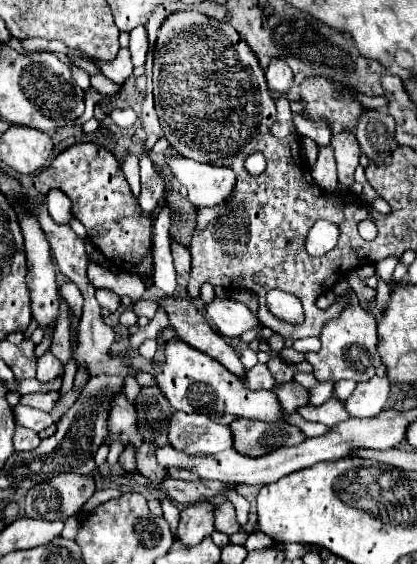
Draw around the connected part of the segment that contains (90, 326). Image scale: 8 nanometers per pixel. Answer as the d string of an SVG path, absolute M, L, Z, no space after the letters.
M84 297L84 313L78 325L78 349L76 361L86 363L90 375L136 375L128 357L108 357L108 349L114 341L114 331L102 321L100 305L94 297Z

